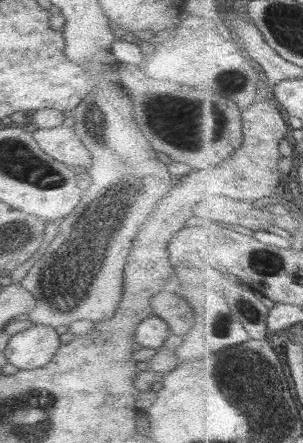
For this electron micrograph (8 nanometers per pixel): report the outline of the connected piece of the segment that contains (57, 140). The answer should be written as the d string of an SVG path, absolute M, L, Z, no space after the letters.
M58 125L52 129L35 129L31 136L46 155L65 166L74 169L74 165L84 167L90 163L90 155L80 143L73 127Z

